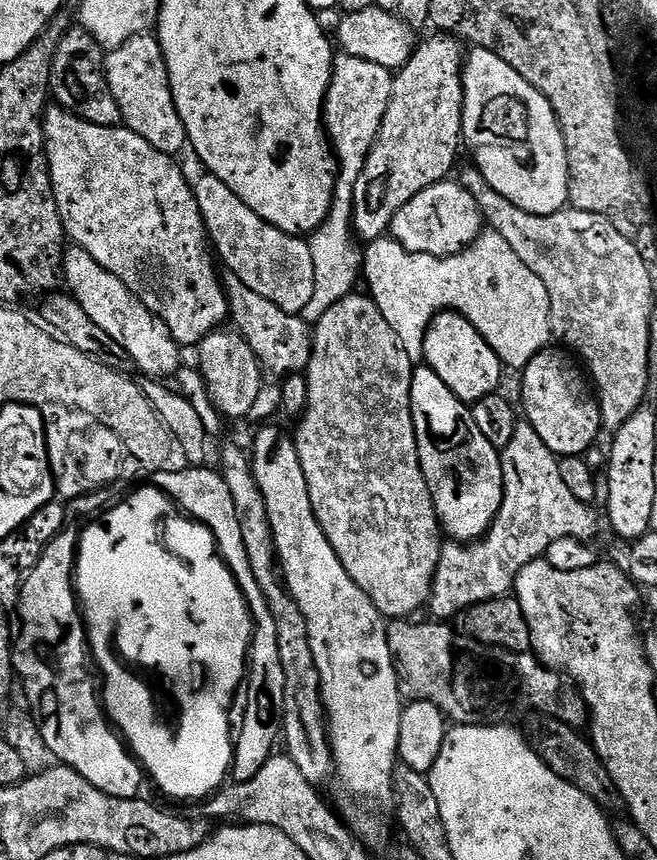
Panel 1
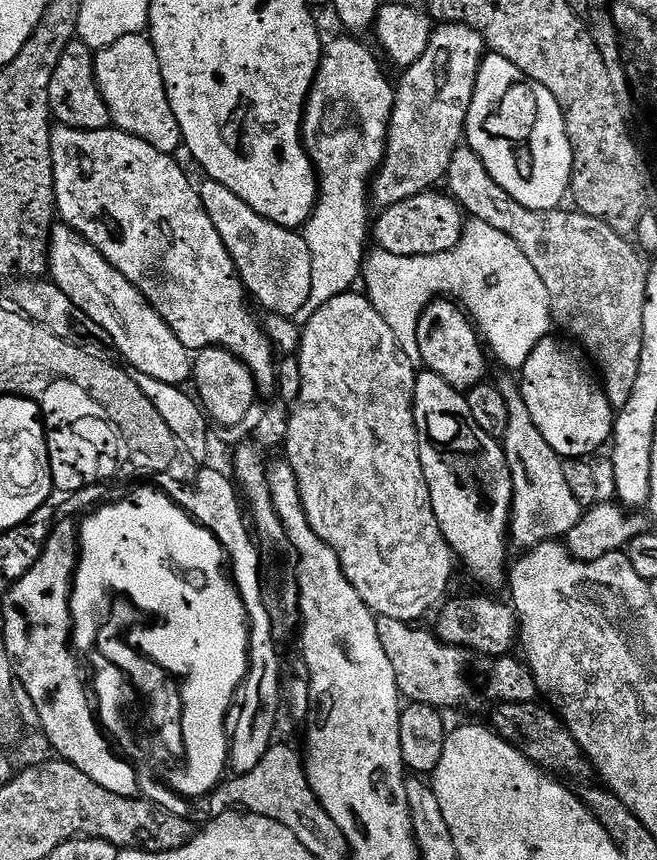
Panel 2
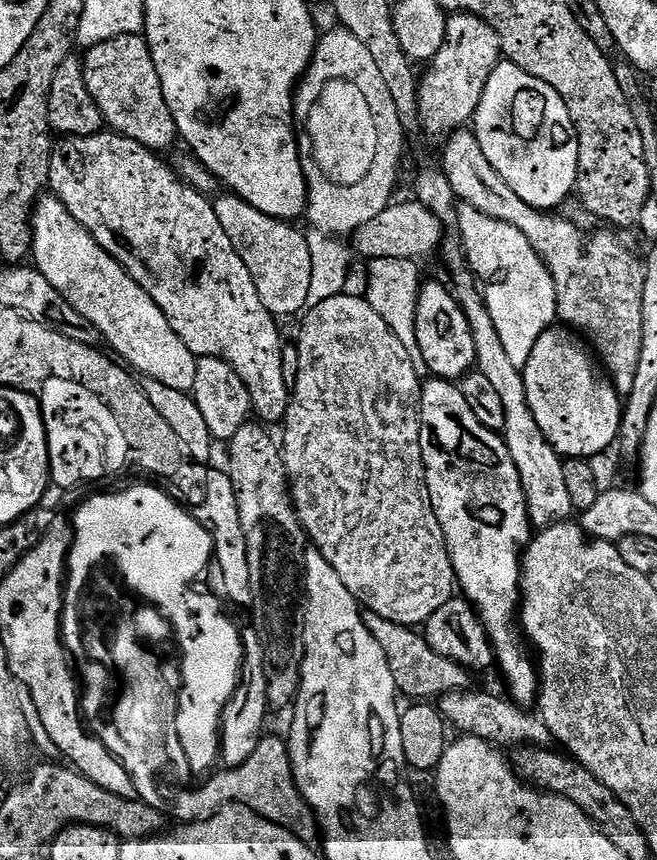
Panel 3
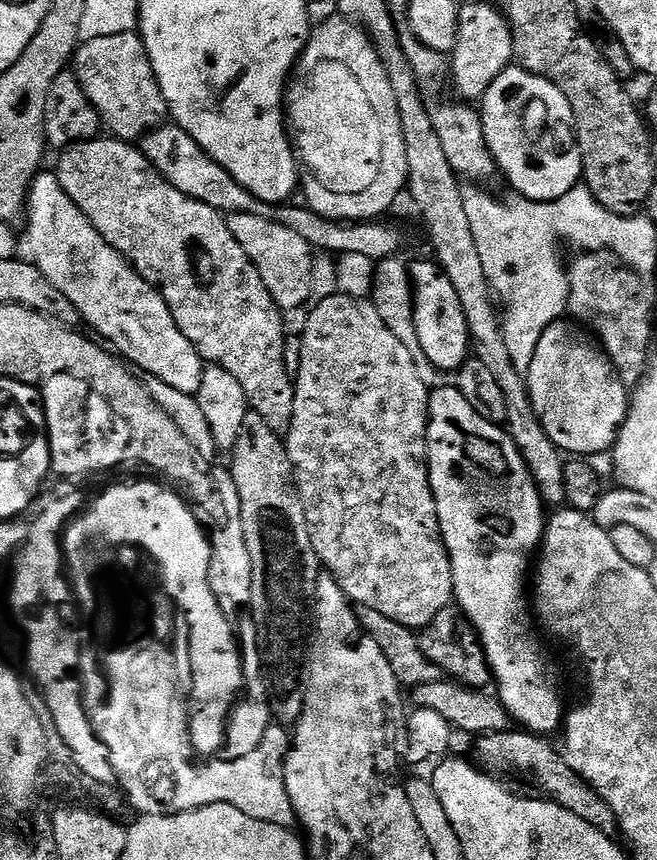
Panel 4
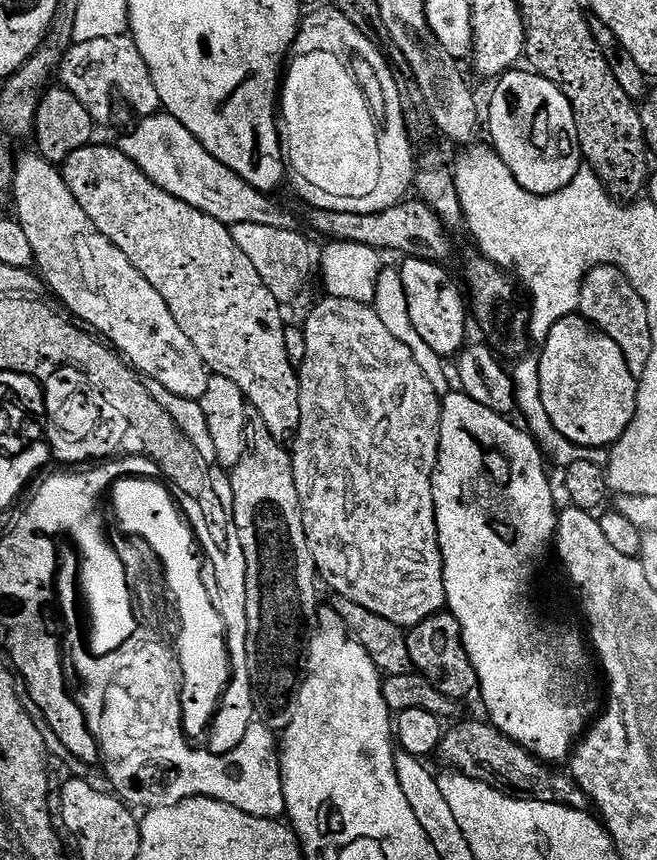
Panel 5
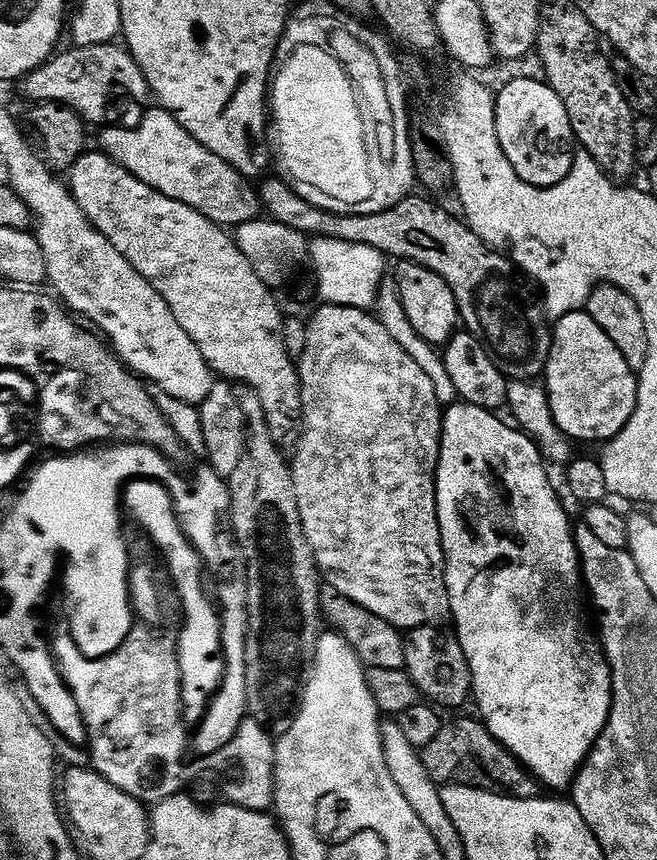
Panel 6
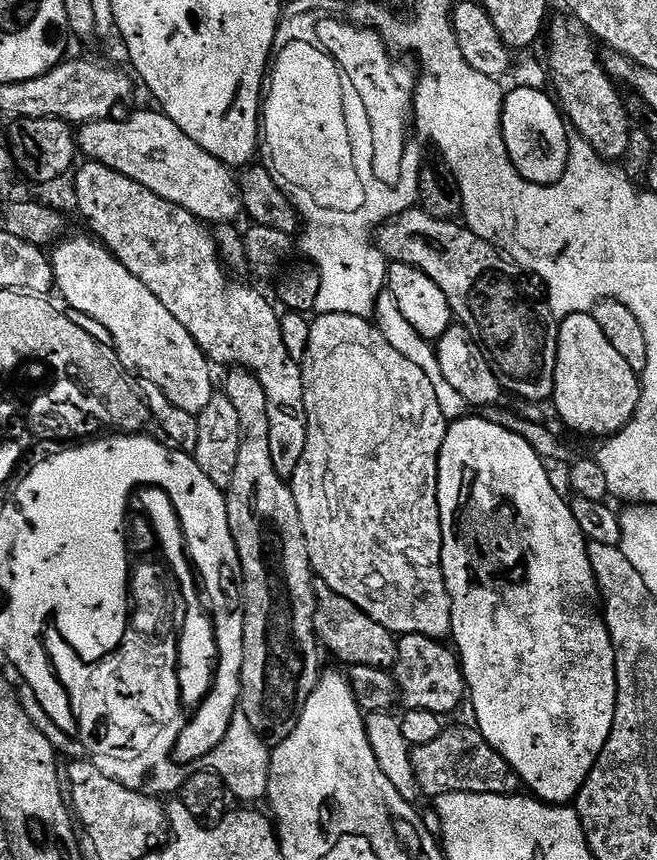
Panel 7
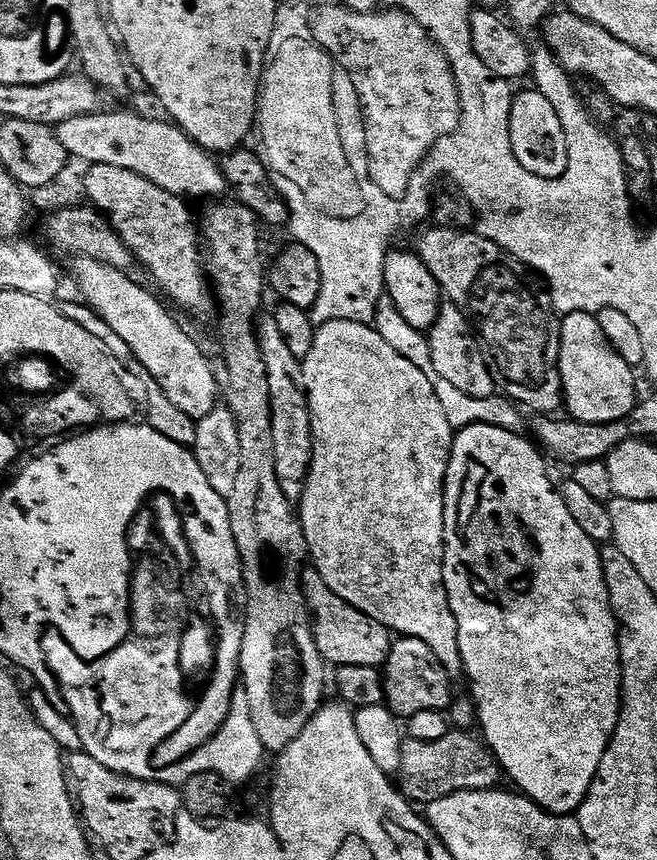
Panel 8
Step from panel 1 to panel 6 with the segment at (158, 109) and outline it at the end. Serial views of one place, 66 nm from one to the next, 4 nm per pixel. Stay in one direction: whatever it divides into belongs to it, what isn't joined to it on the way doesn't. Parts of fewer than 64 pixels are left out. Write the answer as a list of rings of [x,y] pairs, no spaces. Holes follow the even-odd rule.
[[[119,43],[85,48],[69,47],[69,52],[57,51],[41,68],[36,68],[19,81],[18,87],[26,99],[37,104],[65,104],[73,108],[89,125],[103,125],[108,116],[108,91],[121,88],[132,100],[149,99],[148,83],[130,55],[127,47]]]

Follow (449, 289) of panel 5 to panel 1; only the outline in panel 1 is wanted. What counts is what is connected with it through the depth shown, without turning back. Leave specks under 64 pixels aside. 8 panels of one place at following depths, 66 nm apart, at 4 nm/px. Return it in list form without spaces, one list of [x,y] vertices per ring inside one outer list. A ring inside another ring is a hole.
[[[437,312],[430,326],[424,331],[423,363],[446,382],[446,386],[466,405],[477,404],[482,398],[493,395],[500,384],[502,365],[498,354],[474,330],[474,326],[465,316],[457,312]]]

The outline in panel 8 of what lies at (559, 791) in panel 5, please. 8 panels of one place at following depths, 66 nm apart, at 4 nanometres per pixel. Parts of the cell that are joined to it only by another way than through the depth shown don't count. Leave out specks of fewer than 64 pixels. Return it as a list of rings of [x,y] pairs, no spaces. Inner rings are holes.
[[[449,730],[445,736],[438,738],[438,742],[405,739],[398,787],[409,801],[427,806],[450,794],[487,792],[499,785],[496,784],[502,780],[499,762],[477,737],[476,741],[470,735],[472,734],[466,730]]]

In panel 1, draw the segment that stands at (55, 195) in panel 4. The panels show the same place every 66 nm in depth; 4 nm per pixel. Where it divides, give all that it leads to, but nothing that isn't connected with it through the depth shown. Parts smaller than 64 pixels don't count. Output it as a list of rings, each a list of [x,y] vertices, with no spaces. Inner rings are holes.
[[[72,246],[65,251],[62,280],[66,288],[68,284],[67,291],[72,299],[82,306],[82,310],[86,310],[86,314],[90,314],[90,319],[101,330],[106,330],[106,334],[118,342],[118,346],[122,346],[122,350],[126,350],[133,365],[141,368],[145,377],[168,378],[164,376],[175,374],[180,364],[181,345],[176,343],[164,323],[146,310],[146,306],[142,306],[142,302],[138,302],[138,298],[134,298],[134,294],[130,294],[130,290],[126,290],[126,286],[118,282],[114,274],[110,274],[110,270],[98,266],[98,262],[94,262],[86,250]]]

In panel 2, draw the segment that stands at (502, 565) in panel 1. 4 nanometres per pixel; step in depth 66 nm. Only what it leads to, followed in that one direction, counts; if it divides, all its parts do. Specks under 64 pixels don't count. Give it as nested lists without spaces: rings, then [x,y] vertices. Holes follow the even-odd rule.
[[[504,376],[498,380],[498,387],[502,398],[506,398],[508,411],[508,425],[502,443],[512,479],[511,539],[531,546],[567,537],[568,532],[578,526],[582,509],[578,498],[574,498],[566,487],[566,477],[562,474],[564,460],[552,449],[550,442],[542,438],[538,426],[534,426],[534,418],[530,418],[530,410],[526,410],[519,383],[513,377],[511,380]]]

